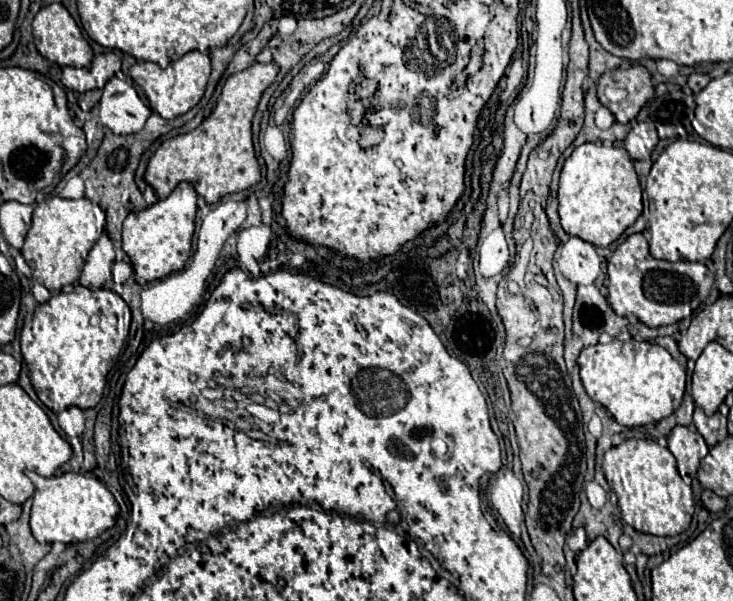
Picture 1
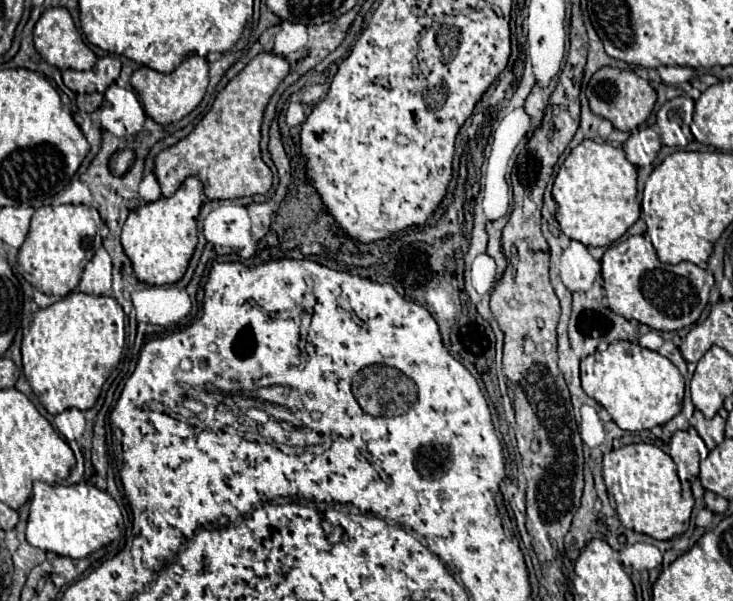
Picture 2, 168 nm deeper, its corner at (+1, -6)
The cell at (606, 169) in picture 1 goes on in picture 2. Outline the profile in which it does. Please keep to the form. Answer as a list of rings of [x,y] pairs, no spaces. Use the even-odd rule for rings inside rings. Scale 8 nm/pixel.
[[[594,140],[580,142],[560,166],[554,180],[552,196],[558,202],[556,218],[560,222],[562,232],[570,240],[578,240],[584,246],[610,246],[640,218],[640,202],[636,198],[636,168],[626,160],[624,150],[614,148],[606,142],[602,144]]]

